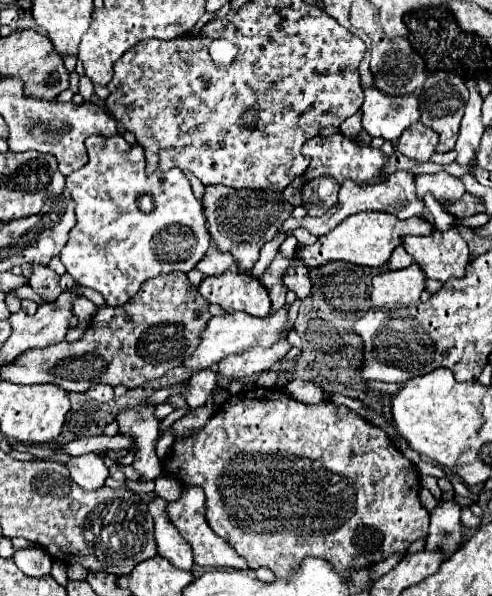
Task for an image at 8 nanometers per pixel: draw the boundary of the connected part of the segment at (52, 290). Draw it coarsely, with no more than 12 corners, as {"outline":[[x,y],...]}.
{"outline":[[32,266],[28,284],[48,302],[62,292],[52,268]]}

